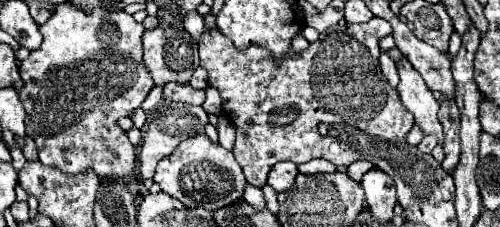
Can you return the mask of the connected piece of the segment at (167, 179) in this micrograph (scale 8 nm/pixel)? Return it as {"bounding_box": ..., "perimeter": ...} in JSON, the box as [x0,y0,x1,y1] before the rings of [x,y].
{"bounding_box":[154,133,246,211],"perimeter":[[[204,133],[182,141],[172,155],[164,157],[156,167],[154,181],[162,187],[164,193],[180,199],[184,205],[206,205],[206,209],[210,211],[240,201],[246,187],[246,177],[242,173],[242,167],[236,163],[232,151],[220,147],[218,143],[212,143]]]}

